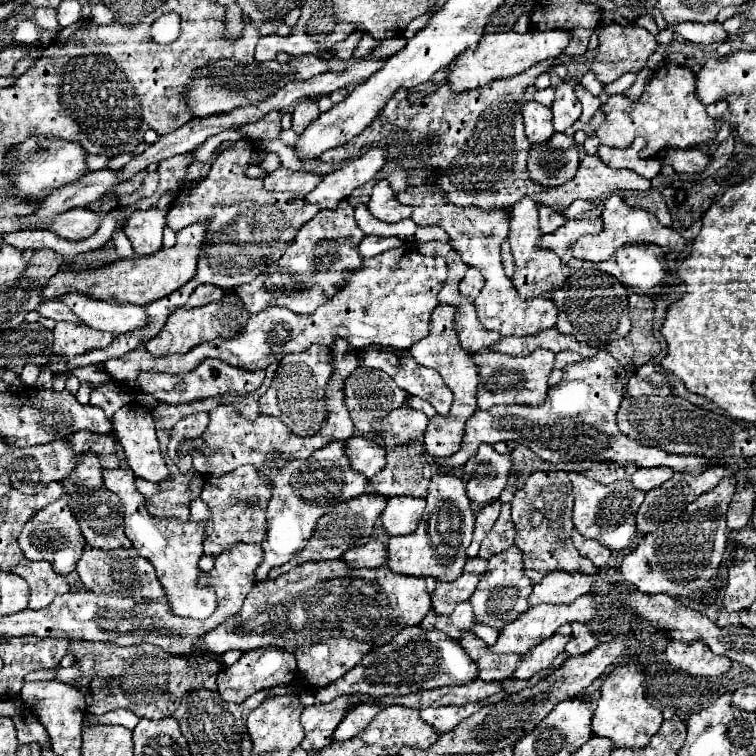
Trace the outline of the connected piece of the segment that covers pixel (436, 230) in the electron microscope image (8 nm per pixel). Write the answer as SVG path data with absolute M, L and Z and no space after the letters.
M419 226L417 228L413 242L419 245L425 244L431 240L449 242L449 236L441 226Z

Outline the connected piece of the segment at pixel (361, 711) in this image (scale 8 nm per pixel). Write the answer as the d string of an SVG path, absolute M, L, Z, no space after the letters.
M361 704L361 706L355 706L355 710L351 710L345 720L341 722L341 726L337 726L337 730L333 732L333 738L337 742L345 742L345 740L351 740L355 738L357 734L361 734L369 722L373 720L375 714L381 712L381 706L375 706L375 704Z

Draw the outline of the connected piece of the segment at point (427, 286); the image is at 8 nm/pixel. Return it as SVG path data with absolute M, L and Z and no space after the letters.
M401 246L391 252L383 252L379 256L363 260L361 270L347 274L345 288L311 316L299 316L291 310L269 306L269 310L253 314L247 322L245 332L235 338L217 338L217 342L205 342L205 346L197 346L189 350L189 354L171 354L169 358L153 358L143 346L139 346L129 354L105 362L105 370L111 372L113 380L125 382L129 384L129 388L139 390L135 386L137 372L187 374L195 370L205 358L219 358L243 370L259 370L281 360L285 354L303 352L311 344L333 346L337 338L347 340L355 350L373 344L405 350L417 340L425 338L425 334L429 332L429 318L439 304L437 294L441 292L445 274L445 258L427 258L417 254L409 246Z

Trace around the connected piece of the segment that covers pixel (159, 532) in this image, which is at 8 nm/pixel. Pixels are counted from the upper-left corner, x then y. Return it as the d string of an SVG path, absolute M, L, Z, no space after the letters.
M125 468L103 470L105 488L115 492L123 504L125 516L125 534L139 550L139 556L149 560L157 572L157 578L165 592L169 594L169 608L177 616L189 618L209 618L215 610L215 594L207 586L197 586L197 578L201 574L197 562L203 556L203 532L205 522L177 522L177 520L159 520L147 514L145 510L145 496L141 496L135 488L135 474Z

